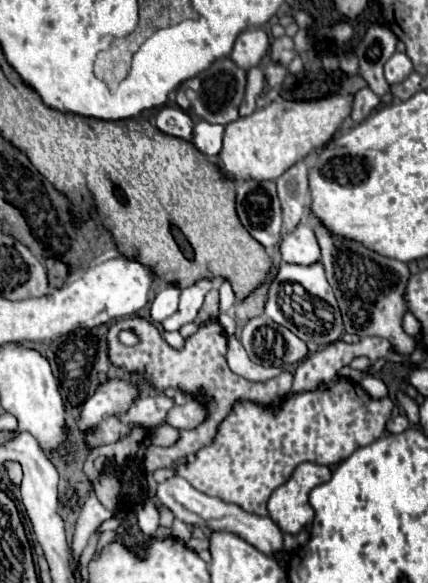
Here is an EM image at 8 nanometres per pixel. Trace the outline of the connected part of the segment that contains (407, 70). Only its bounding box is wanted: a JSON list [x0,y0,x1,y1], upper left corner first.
[384,53,412,85]

